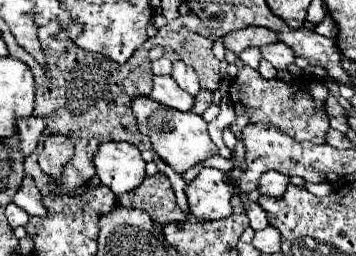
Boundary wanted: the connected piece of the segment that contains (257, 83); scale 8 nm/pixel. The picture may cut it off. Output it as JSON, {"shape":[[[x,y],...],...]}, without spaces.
{"shape":[[[242,67],[230,85],[230,101],[236,111],[236,121],[230,125],[230,131],[236,135],[242,133],[246,125],[252,123],[270,123],[280,131],[288,133],[296,141],[310,141],[310,143],[324,143],[328,115],[326,115],[326,97],[328,89],[318,79],[302,77],[294,83],[284,83],[280,79],[264,79],[256,69]]]}

